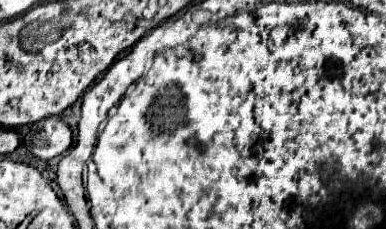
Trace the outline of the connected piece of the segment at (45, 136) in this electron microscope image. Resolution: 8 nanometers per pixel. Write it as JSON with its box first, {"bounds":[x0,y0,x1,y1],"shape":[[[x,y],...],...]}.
{"bounds":[24,118,72,160],"shape":[[[44,118],[30,126],[30,132],[24,136],[24,144],[34,156],[52,160],[70,150],[72,130],[58,118]]]}

